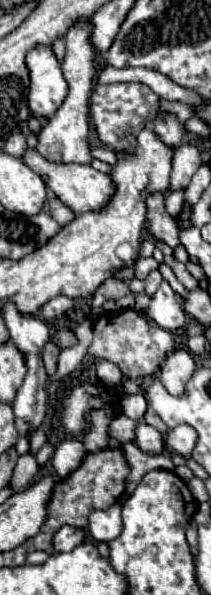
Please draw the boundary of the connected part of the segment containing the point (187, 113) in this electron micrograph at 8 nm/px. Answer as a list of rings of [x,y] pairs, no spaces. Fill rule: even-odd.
[[[161,99],[159,101],[159,111],[163,113],[173,113],[181,123],[185,123],[189,117],[193,117],[193,109],[185,103],[179,103],[179,101],[165,101]]]

